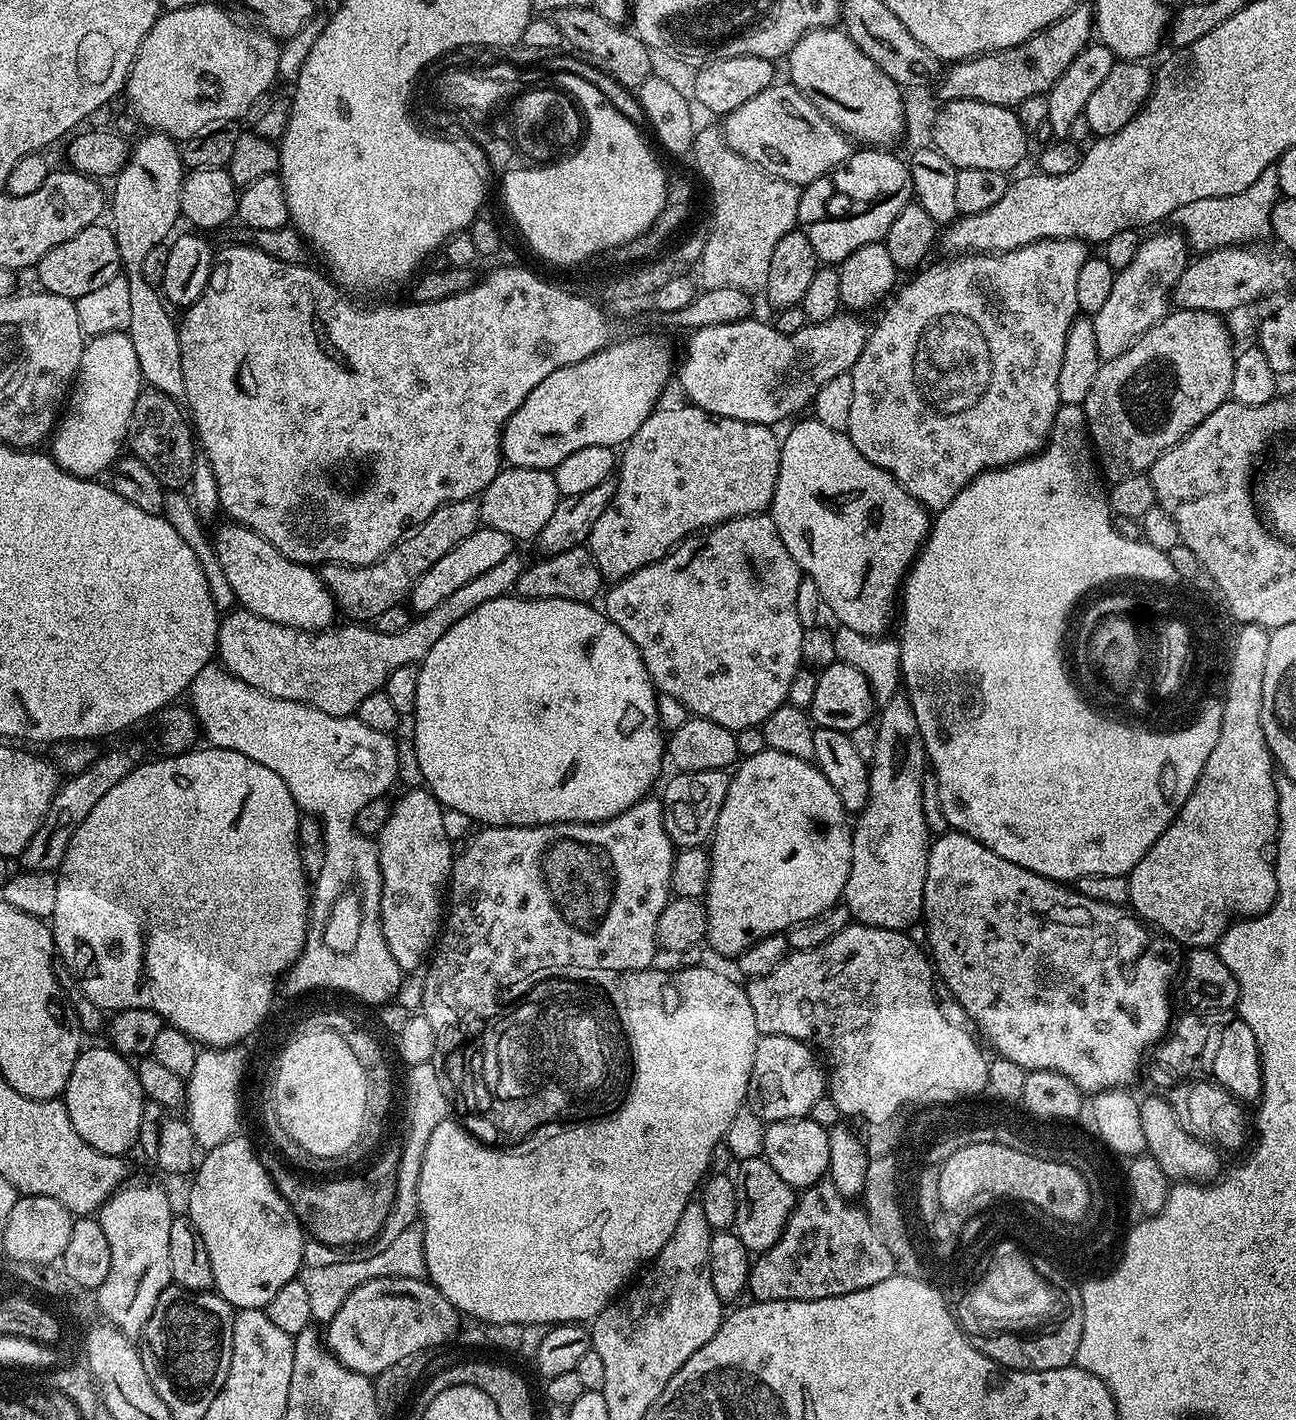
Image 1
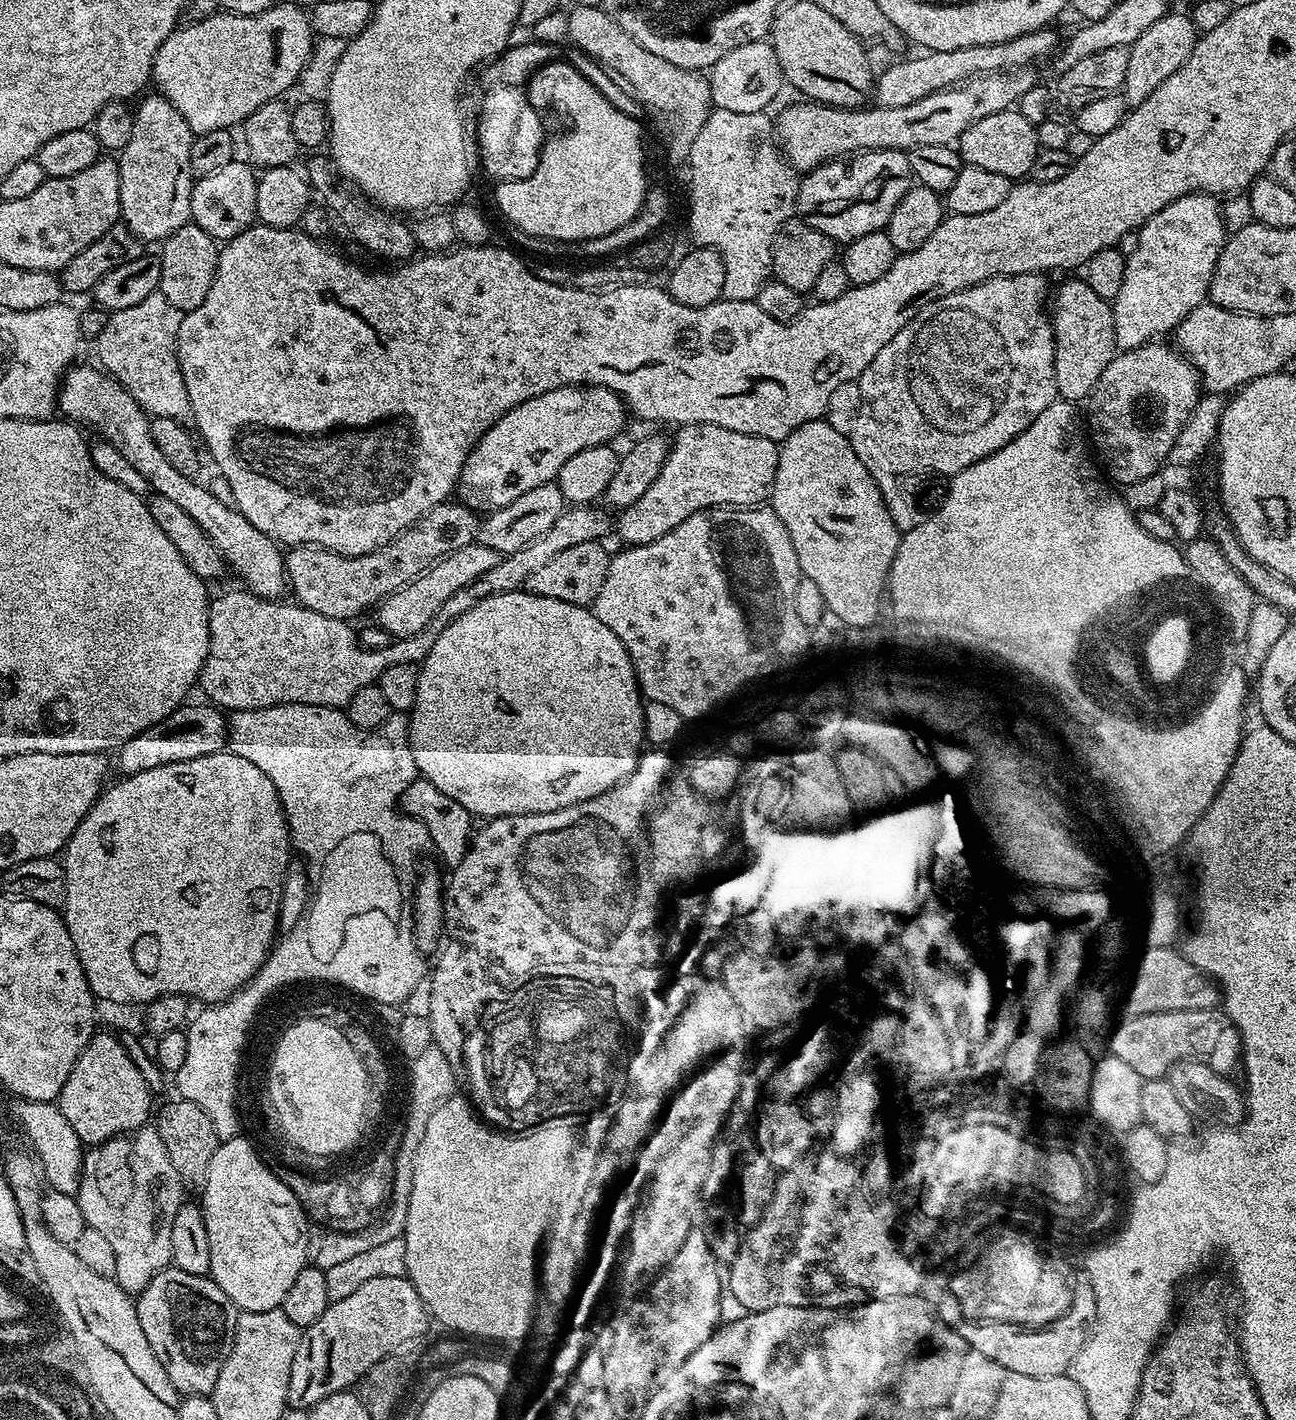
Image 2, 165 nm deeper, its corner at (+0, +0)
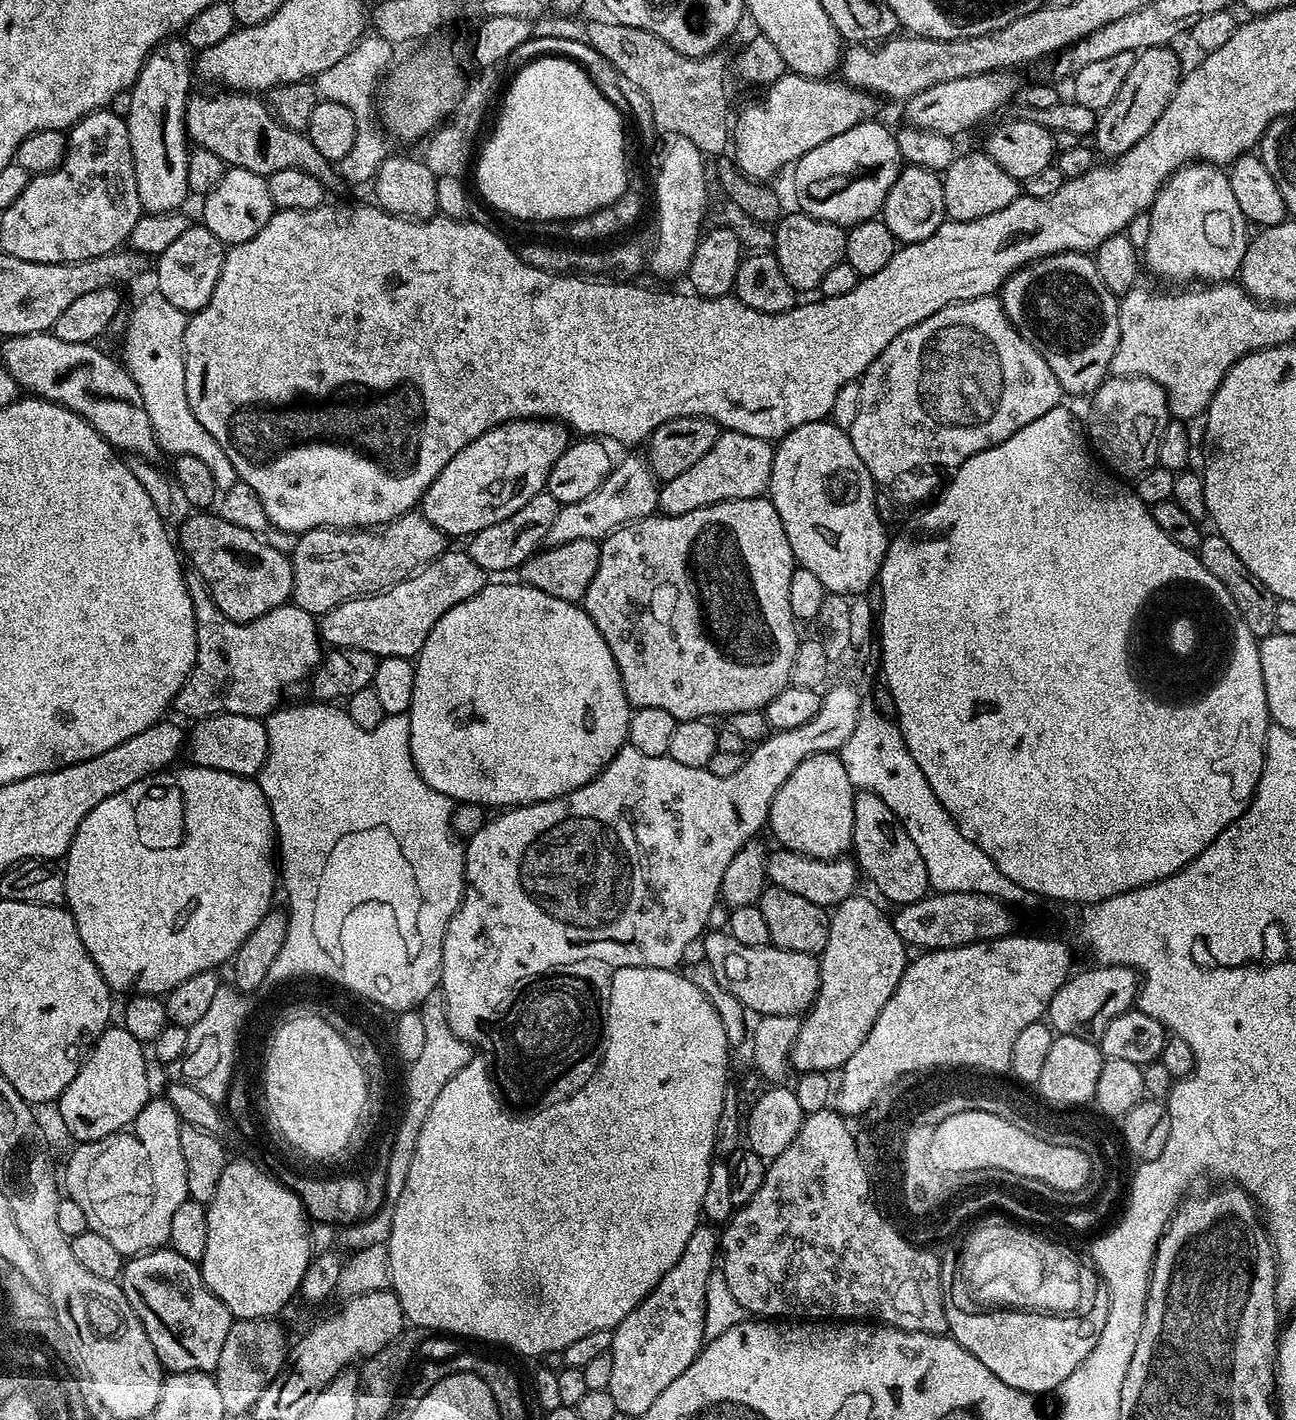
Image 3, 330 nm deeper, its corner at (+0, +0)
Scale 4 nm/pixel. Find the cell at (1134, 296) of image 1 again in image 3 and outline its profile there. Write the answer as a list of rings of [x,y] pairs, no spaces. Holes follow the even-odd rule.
[[[1193,162],[1186,164],[1177,170],[1161,188],[1156,196],[1156,201],[1152,204],[1148,212],[1150,218],[1150,239],[1146,241],[1146,246],[1142,250],[1142,260],[1148,268],[1156,276],[1161,276],[1164,280],[1192,280],[1195,276],[1205,276],[1208,282],[1228,282],[1239,273],[1240,263],[1248,249],[1248,241],[1250,239],[1250,225],[1244,219],[1242,210],[1238,210],[1238,201],[1234,198],[1234,190],[1230,190],[1230,182],[1228,181],[1228,173],[1223,167],[1214,164],[1205,164],[1203,162]]]

